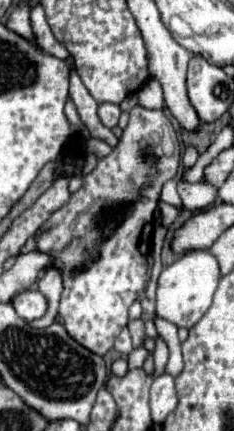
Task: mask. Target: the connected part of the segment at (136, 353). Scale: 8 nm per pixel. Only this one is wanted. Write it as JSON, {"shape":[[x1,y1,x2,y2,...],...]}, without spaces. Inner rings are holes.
{"shape":[[137,348,137,350,133,350,131,354,129,354,129,368,141,368,143,366,143,362,147,360,147,356,149,356,149,352,145,350,145,348]]}

